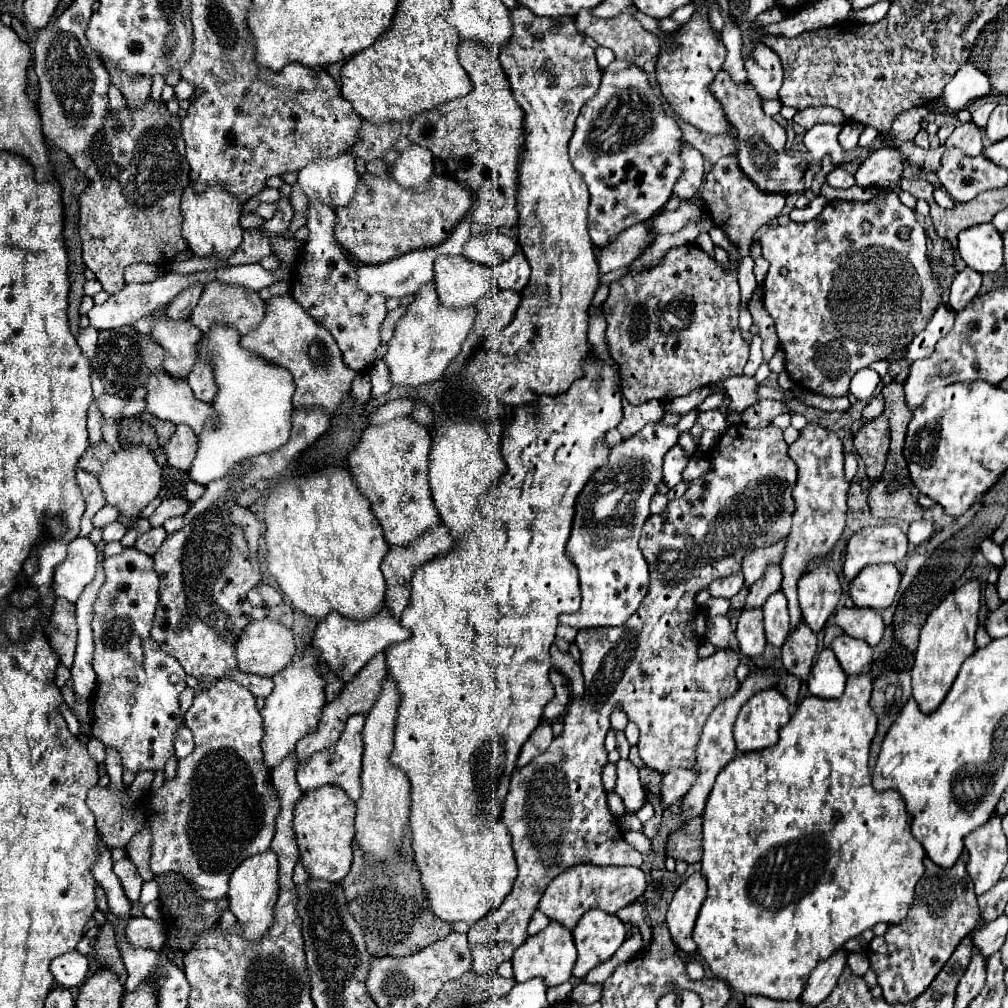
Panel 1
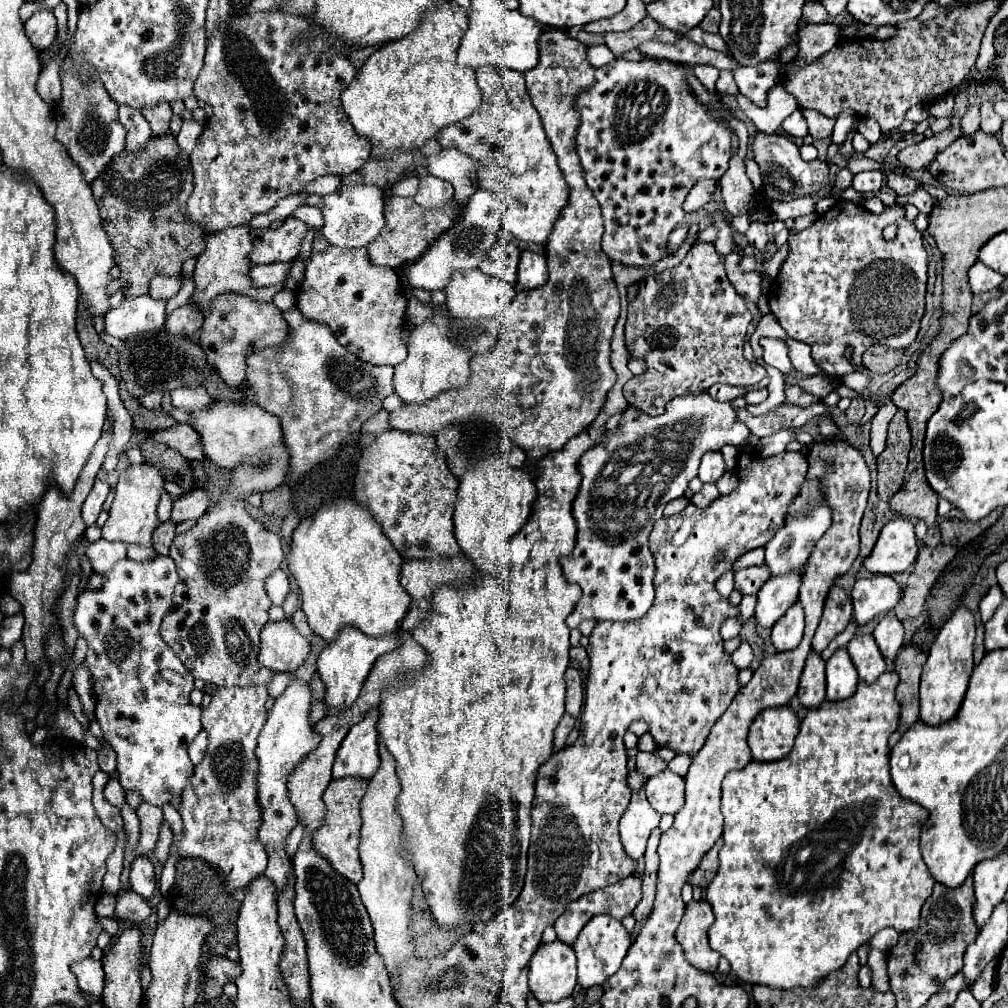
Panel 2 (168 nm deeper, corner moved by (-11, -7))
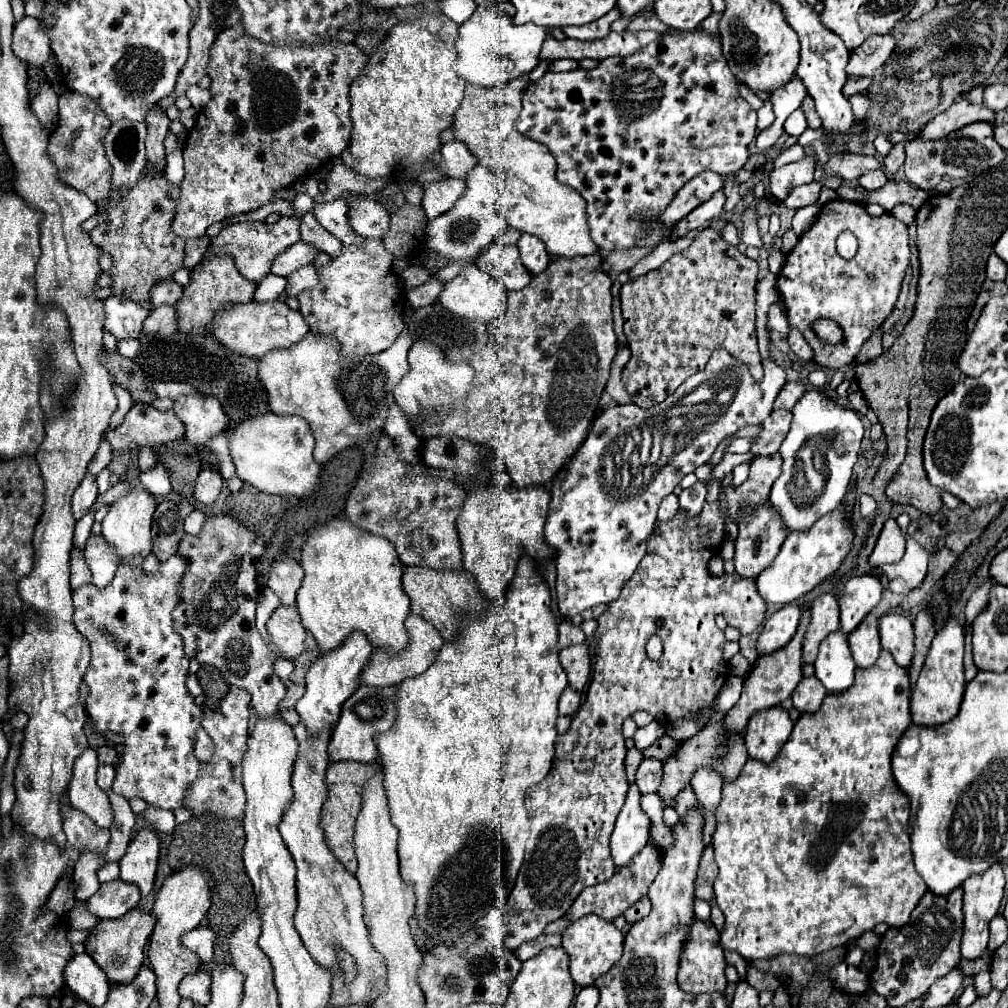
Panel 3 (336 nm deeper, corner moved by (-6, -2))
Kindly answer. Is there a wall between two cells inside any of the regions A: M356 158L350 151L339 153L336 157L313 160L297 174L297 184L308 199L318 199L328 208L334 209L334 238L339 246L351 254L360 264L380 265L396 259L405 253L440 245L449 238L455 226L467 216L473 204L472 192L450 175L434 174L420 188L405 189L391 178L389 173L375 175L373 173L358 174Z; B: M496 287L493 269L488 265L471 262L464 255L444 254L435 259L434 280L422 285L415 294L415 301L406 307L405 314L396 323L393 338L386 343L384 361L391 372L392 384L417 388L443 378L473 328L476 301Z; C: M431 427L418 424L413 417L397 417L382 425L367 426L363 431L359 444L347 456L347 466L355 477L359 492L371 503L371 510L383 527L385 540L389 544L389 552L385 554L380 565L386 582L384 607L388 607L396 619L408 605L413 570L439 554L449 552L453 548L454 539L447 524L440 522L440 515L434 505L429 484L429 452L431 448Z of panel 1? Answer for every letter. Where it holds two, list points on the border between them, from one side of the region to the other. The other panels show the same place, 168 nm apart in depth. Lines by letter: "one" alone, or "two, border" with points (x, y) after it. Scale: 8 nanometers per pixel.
A: two, border (360, 175), (350, 201), (334, 210)
B: two, border (434, 280), (438, 298), (448, 307), (472, 307)
C: two, border (440, 522), (405, 544), (390, 546)

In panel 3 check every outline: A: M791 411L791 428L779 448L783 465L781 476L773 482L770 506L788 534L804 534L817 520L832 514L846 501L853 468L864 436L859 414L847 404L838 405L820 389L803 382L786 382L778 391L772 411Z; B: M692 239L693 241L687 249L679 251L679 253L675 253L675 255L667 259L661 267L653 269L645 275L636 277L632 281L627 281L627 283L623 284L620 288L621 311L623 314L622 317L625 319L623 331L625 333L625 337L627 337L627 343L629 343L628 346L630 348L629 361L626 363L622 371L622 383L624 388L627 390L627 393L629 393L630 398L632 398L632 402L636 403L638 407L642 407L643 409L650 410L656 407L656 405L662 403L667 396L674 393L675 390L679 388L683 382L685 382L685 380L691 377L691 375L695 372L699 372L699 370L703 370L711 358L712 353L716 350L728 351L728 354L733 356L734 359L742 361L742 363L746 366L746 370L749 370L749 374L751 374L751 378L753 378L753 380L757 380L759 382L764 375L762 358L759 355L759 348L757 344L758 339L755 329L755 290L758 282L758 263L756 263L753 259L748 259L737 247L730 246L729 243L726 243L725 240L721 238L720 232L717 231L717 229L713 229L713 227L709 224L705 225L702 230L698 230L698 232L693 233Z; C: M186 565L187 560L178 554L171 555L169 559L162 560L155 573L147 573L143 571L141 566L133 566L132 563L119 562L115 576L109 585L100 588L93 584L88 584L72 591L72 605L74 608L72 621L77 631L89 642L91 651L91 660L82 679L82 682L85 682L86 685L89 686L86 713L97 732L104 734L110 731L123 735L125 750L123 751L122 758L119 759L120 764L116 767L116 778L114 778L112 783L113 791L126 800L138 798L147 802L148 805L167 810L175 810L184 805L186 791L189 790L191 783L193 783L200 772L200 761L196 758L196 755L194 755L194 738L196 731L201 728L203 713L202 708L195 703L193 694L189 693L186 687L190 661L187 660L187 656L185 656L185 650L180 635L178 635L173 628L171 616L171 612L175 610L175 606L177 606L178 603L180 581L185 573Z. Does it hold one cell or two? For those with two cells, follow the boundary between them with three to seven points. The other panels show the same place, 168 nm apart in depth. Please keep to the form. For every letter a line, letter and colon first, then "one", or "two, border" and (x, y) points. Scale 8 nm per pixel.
A: two, border (807, 386), (799, 398), (791, 410)
B: one
C: one

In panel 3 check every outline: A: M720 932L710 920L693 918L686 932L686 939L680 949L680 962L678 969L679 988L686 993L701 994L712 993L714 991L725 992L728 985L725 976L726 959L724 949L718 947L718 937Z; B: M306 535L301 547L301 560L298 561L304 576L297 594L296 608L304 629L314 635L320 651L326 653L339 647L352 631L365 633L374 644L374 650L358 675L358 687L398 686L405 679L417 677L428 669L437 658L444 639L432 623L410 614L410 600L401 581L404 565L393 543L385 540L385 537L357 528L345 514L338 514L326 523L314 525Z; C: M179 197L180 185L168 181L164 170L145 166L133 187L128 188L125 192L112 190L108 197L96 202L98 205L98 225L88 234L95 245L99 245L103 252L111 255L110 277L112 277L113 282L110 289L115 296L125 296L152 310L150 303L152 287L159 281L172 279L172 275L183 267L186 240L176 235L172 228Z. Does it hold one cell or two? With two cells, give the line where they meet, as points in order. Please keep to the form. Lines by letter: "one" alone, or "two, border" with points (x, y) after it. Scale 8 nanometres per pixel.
A: one
B: two, border (410, 614), (403, 621), (407, 642), (400, 650), (396, 652), (385, 647), (374, 648)
C: one

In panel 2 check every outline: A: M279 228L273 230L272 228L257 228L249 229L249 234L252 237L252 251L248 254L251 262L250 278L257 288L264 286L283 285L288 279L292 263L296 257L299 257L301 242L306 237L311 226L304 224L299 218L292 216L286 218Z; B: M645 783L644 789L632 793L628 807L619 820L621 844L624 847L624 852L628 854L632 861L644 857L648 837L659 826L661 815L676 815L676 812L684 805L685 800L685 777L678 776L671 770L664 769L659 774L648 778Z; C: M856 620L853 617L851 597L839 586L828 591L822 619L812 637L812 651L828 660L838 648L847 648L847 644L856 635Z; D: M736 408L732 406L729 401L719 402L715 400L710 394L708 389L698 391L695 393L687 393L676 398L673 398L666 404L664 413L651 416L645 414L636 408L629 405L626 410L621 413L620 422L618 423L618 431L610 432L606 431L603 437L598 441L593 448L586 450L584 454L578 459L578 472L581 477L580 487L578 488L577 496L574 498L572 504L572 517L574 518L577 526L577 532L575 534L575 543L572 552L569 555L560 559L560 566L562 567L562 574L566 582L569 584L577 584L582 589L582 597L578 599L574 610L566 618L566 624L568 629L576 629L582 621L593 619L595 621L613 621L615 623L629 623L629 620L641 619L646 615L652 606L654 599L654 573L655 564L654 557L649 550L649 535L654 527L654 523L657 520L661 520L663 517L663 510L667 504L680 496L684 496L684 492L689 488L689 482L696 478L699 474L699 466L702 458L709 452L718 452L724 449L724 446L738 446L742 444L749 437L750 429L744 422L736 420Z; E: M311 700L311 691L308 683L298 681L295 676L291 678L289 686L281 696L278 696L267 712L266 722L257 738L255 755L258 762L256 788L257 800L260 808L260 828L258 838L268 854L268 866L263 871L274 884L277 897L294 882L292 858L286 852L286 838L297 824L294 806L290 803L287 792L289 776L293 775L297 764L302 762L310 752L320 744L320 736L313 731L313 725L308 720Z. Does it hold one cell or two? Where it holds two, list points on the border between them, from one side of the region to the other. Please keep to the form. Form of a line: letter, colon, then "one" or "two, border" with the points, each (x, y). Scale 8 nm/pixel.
A: two, border (290, 261), (271, 263), (252, 265)
B: two, border (644, 788), (647, 801), (660, 815)
C: two, border (853, 617), (836, 636), (821, 653)
D: one
E: one

